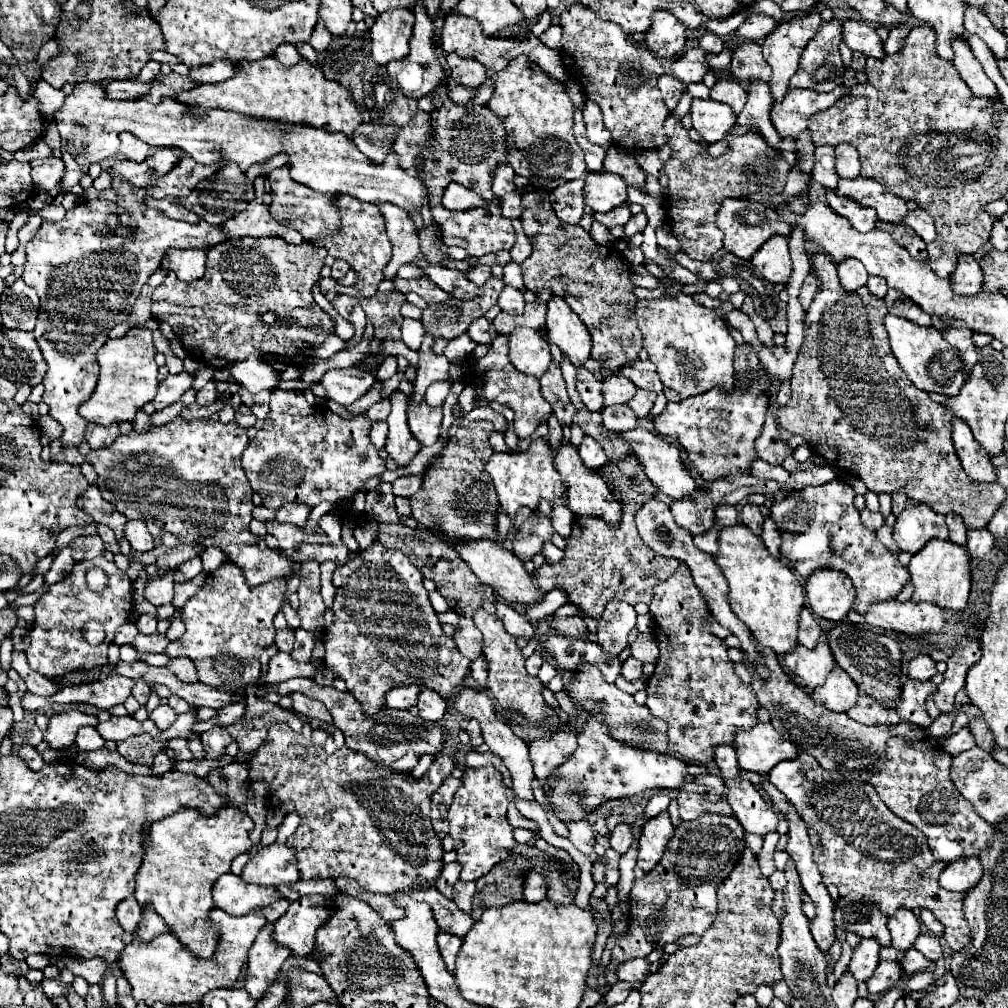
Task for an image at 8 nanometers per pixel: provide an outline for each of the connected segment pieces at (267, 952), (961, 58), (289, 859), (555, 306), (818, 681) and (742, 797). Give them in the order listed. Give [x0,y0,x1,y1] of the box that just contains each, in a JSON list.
[[244,923,292,1001],[952,39,998,99],[242,843,300,887],[546,297,592,367],[784,635,836,687],[716,745,778,835]]

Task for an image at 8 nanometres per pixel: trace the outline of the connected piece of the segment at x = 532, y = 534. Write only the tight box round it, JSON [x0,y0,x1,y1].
[512,511,552,561]

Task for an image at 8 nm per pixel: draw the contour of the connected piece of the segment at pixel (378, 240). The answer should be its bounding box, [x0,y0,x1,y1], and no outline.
[316,197,392,297]

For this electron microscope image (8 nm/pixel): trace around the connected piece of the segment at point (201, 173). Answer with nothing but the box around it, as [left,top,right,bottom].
[150,155,220,199]

